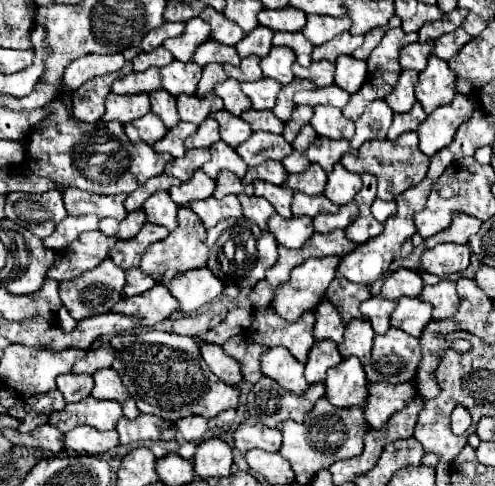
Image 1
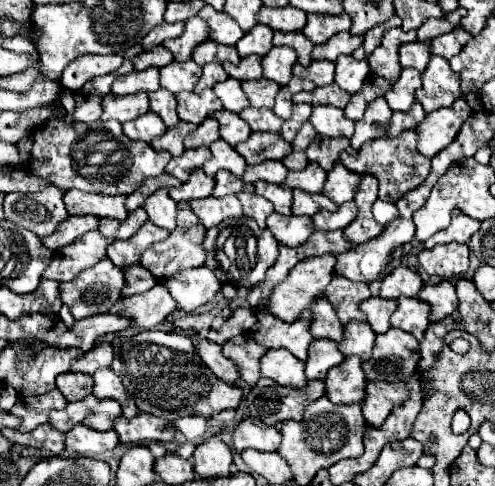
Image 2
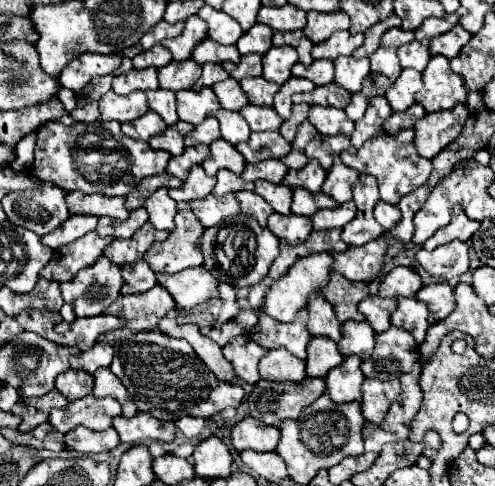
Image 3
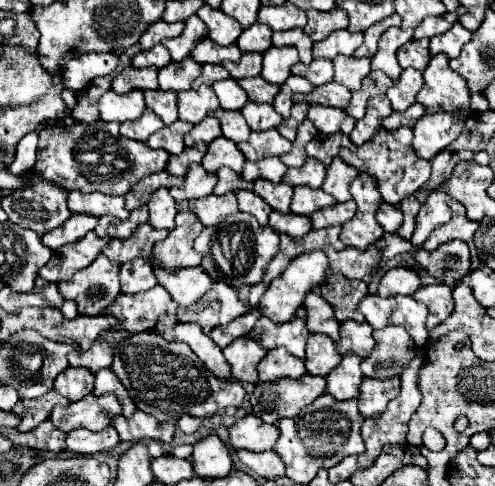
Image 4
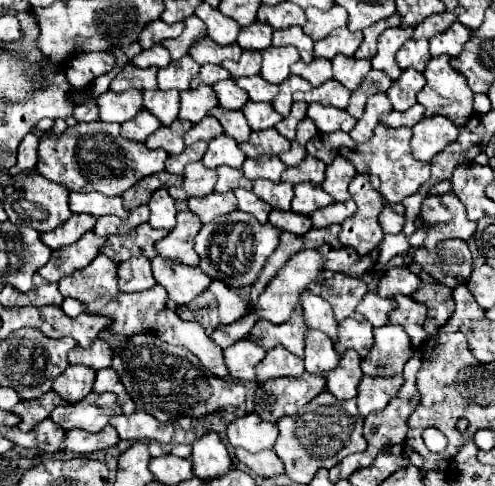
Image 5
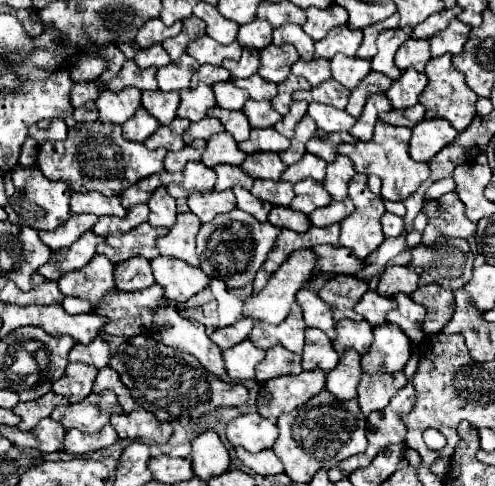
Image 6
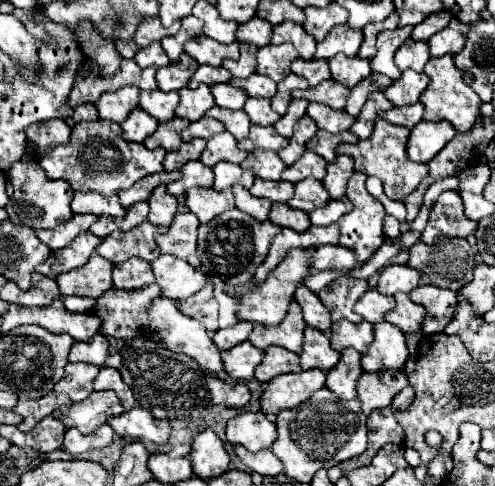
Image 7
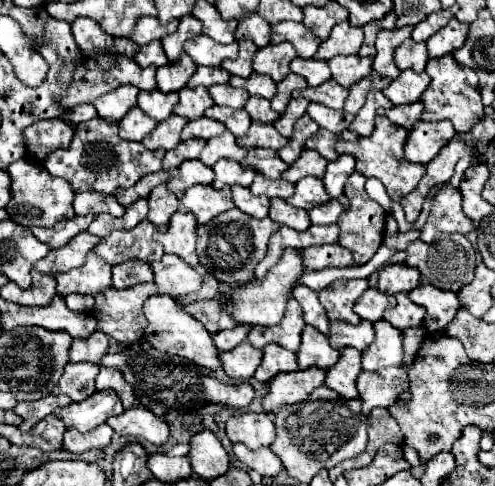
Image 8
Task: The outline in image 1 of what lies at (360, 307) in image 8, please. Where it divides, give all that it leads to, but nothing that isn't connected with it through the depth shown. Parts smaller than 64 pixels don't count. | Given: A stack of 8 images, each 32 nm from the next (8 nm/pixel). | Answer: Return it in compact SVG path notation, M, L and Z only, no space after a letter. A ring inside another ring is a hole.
M376 296L376 298L370 298L362 304L362 314L370 320L372 328L376 334L384 334L390 330L390 316L396 308L396 302L392 300L386 300L382 296Z

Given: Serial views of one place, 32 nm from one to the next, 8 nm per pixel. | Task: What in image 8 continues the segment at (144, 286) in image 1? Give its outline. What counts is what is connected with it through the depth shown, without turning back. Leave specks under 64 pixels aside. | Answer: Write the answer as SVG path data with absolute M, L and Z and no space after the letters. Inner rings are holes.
M128 260L122 264L116 264L112 268L112 286L114 288L132 288L136 284L154 282L154 274L150 264L142 260Z

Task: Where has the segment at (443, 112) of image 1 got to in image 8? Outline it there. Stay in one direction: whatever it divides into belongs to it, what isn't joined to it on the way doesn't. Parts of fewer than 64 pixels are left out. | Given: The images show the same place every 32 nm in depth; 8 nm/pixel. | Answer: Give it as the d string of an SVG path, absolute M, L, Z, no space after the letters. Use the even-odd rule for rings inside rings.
M420 120L420 124L416 124L416 128L412 128L408 134L404 156L410 162L428 164L440 152L440 148L452 140L454 134L456 130L448 120L442 120L442 122Z

